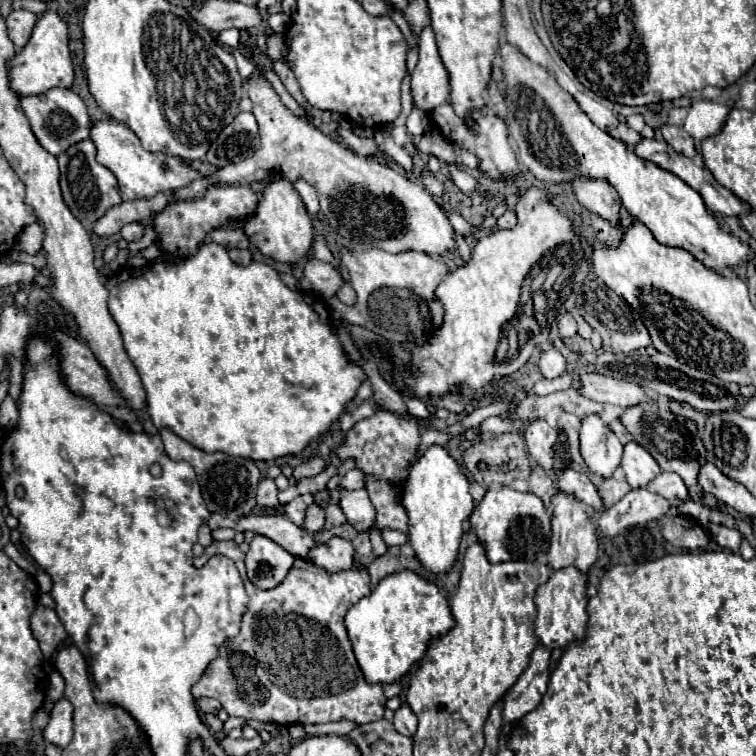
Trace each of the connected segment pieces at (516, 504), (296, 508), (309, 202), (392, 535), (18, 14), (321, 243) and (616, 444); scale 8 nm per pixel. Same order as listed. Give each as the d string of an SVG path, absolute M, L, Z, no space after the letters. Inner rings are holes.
M510 487L488 489L480 505L470 515L470 525L476 529L478 539L482 541L488 561L540 561L546 555L552 539L550 515L542 503L542 499L534 493L520 493Z
M296 497L292 503L288 503L288 505L284 505L284 513L286 513L286 517L292 521L292 523L296 523L300 529L304 527L304 511L306 511L306 507L310 505L310 499L306 499L306 497Z
M298 179L294 183L294 189L298 191L298 195L302 197L302 203L306 205L306 211L310 217L314 217L318 211L320 211L320 205L318 205L318 197L316 197L316 191L312 185L308 185L304 179Z
M382 529L382 537L384 537L384 541L386 541L388 547L404 545L408 541L408 537L402 531L394 531L394 529Z
M18 9L18 11L12 11L6 19L6 25L8 25L8 37L12 39L12 43L16 45L16 49L22 49L30 35L32 35L32 29L36 25L36 15L30 13L30 11L24 11L24 9Z
M316 235L316 239L314 239L314 247L312 247L312 253L314 253L314 257L320 259L320 261L326 261L326 263L332 263L332 261L334 261L334 257L332 257L328 245L326 245L324 235Z
M590 415L584 419L580 429L580 453L594 475L608 479L608 475L614 475L620 465L622 443L598 415Z

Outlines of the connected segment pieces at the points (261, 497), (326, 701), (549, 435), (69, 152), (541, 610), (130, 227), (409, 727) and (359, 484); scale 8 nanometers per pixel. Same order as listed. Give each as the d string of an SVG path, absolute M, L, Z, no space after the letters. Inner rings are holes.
M264 477L258 485L258 505L262 507L276 507L278 505L278 489L276 489L276 483L274 479L270 477Z
M212 541L212 545L194 559L194 565L206 565L214 555L224 555L236 563L250 601L242 617L240 633L220 645L218 657L192 687L196 701L200 697L212 697L218 699L232 717L286 727L338 719L364 725L384 717L384 691L380 685L368 685L364 681L344 629L346 611L370 595L366 569L330 575L308 559L296 559L284 583L262 591L248 581L244 553L234 541Z
M544 419L530 423L524 431L528 453L546 471L564 467L564 451L556 451L556 435L558 431L552 429Z
M84 139L68 147L64 153L58 155L58 163L60 163L60 187L62 187L64 203L84 225L92 225L110 207L122 201L114 173L96 161L96 145L90 139Z
M566 567L554 571L550 579L538 587L536 597L536 619L534 619L534 635L538 645L548 647L550 651L566 649L576 641L582 641L586 635L586 575L582 575L576 567Z
M128 223L128 225L124 225L122 227L122 231L120 231L120 235L122 235L122 239L124 241L140 241L140 237L142 237L142 231L144 231L144 227L140 225L140 223Z
M402 705L394 715L394 727L402 735L412 737L416 733L416 715L412 715L412 709L408 705Z
M350 469L350 471L344 475L344 479L342 479L342 487L344 487L344 489L362 489L362 487L364 487L364 479L366 479L364 471L360 471L360 469Z

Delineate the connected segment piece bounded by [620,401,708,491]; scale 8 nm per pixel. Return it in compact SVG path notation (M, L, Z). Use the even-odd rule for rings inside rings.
M648 401L648 403L638 403L636 407L626 407L620 415L620 423L632 435L632 441L640 443L656 459L662 471L678 473L688 489L700 491L698 473L700 467L708 461L708 451L704 447L704 441L698 433L698 425L694 419L662 413L654 401Z

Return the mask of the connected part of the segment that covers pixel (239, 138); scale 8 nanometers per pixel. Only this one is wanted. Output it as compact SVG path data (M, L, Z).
M238 113L234 121L224 127L208 151L208 163L226 167L252 157L260 149L258 123L252 113Z

